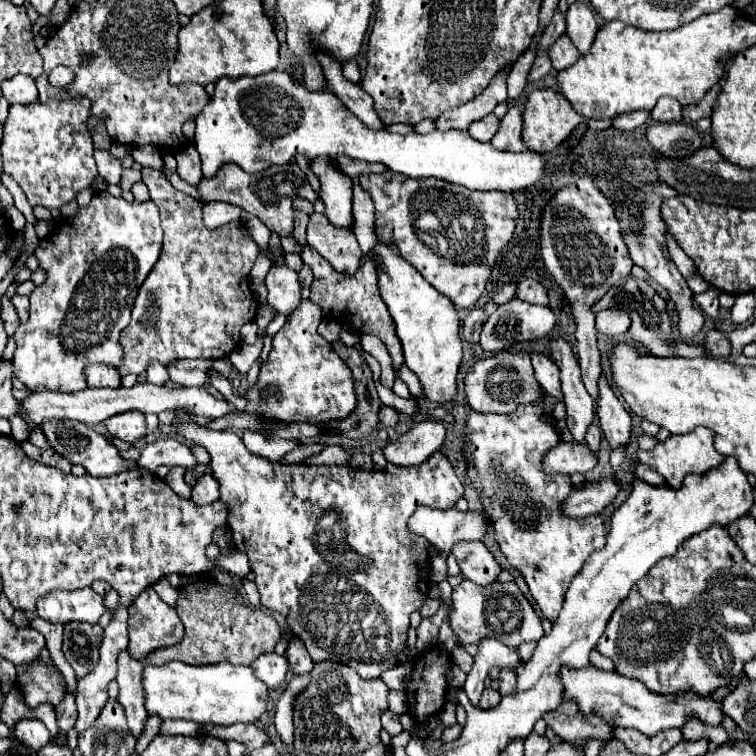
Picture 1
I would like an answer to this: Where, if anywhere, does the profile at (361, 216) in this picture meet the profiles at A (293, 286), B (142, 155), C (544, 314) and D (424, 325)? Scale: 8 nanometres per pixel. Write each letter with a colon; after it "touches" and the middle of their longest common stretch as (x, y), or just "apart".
A: apart
B: apart
C: apart
D: touches (372, 247)

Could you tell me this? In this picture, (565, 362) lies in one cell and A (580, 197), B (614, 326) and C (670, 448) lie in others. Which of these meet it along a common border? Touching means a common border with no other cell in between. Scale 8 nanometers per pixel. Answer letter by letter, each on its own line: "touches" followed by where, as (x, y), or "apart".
A: touches (581, 378)
B: apart
C: apart

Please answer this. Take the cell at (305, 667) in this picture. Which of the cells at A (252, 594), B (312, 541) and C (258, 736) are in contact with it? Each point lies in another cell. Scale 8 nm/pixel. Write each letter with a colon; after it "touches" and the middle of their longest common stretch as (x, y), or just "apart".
A: apart
B: touches (305, 648)
C: apart

